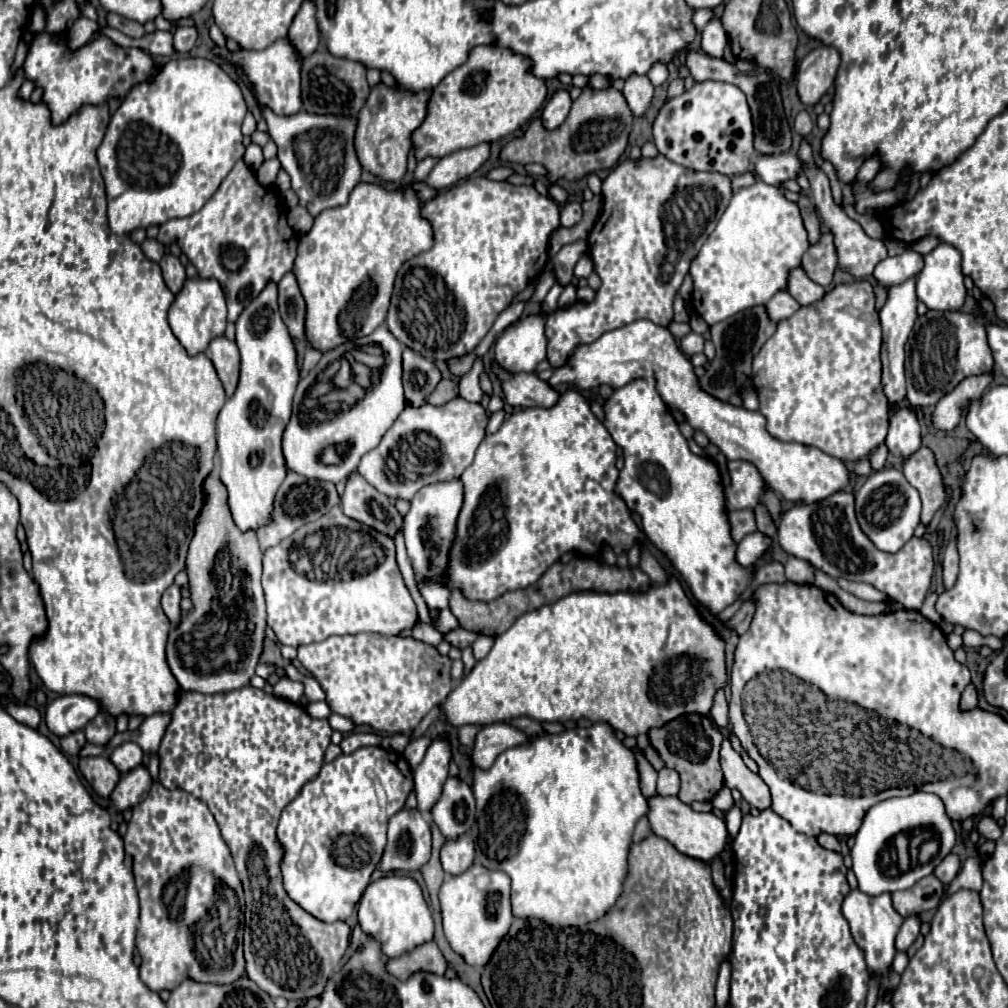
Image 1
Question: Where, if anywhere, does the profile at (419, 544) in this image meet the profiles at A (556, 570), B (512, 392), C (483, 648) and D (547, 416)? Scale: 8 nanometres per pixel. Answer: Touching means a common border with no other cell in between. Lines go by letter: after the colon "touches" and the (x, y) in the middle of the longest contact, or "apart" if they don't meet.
A: touches (448, 599)
B: apart
C: apart
D: touches (453, 536)

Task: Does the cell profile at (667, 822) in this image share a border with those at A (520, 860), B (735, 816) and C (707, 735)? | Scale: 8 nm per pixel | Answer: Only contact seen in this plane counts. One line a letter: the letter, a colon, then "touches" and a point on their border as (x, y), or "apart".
A: touches (647, 806)
B: touches (725, 826)
C: touches (682, 801)

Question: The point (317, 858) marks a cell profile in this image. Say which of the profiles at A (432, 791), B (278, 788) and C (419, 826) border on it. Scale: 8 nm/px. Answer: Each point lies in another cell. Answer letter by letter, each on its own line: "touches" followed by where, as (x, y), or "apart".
A: touches (413, 780)
B: touches (283, 854)
C: touches (386, 835)

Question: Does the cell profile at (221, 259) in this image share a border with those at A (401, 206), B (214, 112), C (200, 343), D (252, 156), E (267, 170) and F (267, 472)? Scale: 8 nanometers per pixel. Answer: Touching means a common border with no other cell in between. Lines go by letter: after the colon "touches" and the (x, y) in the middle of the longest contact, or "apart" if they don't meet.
A: touches (295, 253)
B: touches (207, 200)
C: touches (221, 289)
D: touches (248, 165)
E: touches (261, 183)
F: touches (254, 297)

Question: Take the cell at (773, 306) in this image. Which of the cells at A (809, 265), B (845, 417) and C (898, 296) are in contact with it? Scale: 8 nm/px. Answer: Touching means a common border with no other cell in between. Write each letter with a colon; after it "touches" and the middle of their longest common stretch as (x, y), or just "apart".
A: apart
B: touches (789, 316)
C: apart

